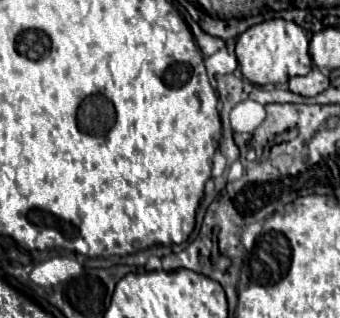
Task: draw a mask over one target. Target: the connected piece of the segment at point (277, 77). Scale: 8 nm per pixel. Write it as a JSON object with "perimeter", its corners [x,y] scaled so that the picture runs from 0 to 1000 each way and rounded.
{"perimeter":[[[832,57],[779,63],[726,88],[697,138],[691,138],[697,195],[709,233],[756,270],[779,264],[838,264],[862,239],[897,239],[915,220],[915,176],[909,176],[909,126],[897,94],[868,69],[844,69]]]}

